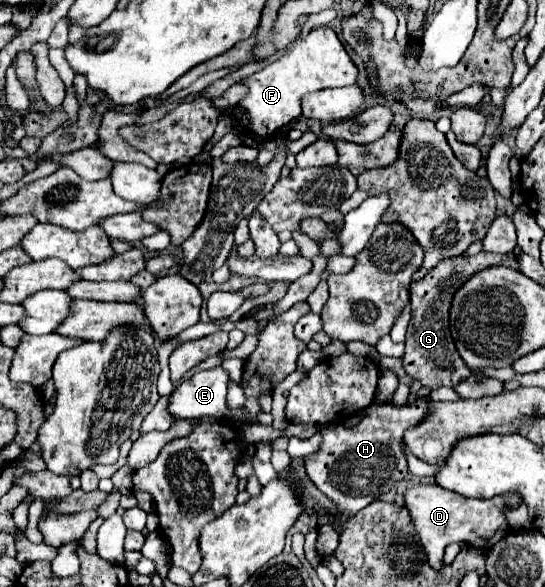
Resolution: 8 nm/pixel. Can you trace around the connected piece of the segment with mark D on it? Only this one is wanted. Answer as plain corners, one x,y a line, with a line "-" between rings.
417,484
405,492
405,506
413,516
415,530
421,536
421,544
427,552
429,564
435,570
443,568
443,548
447,548
453,542
465,542
471,546
491,548
495,542
505,538
509,524
503,516
503,508
517,506
517,504
519,504
517,494
503,494
489,500
465,498
445,488
439,488
437,484

